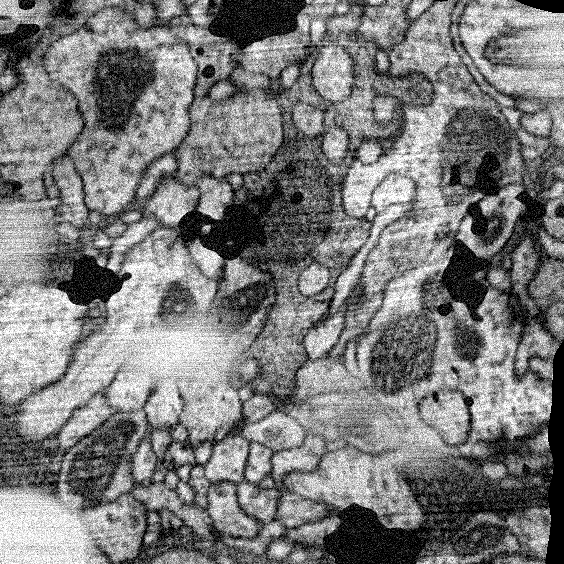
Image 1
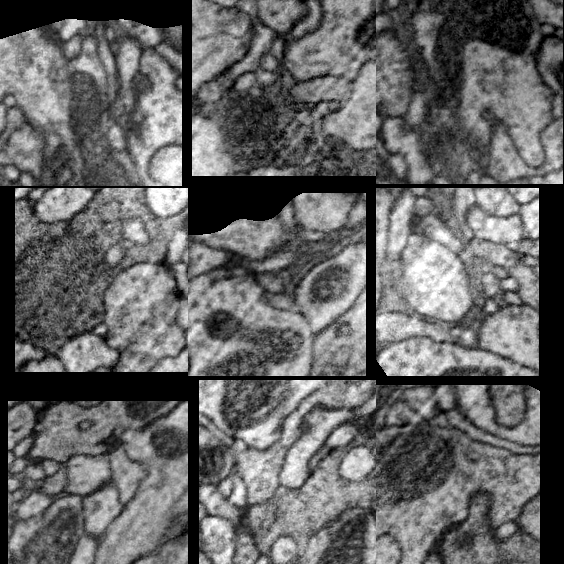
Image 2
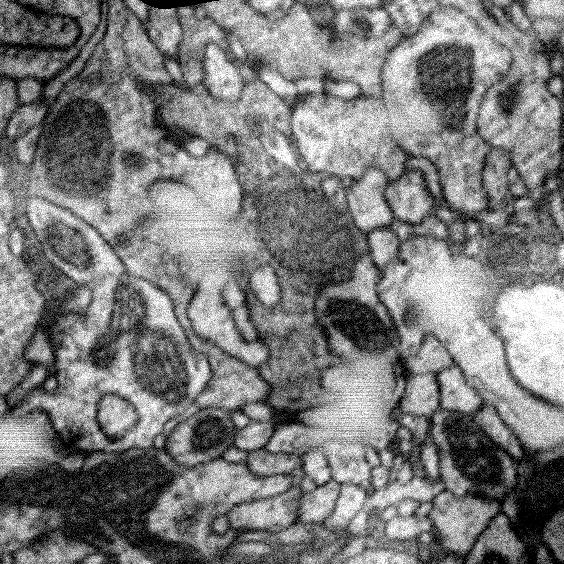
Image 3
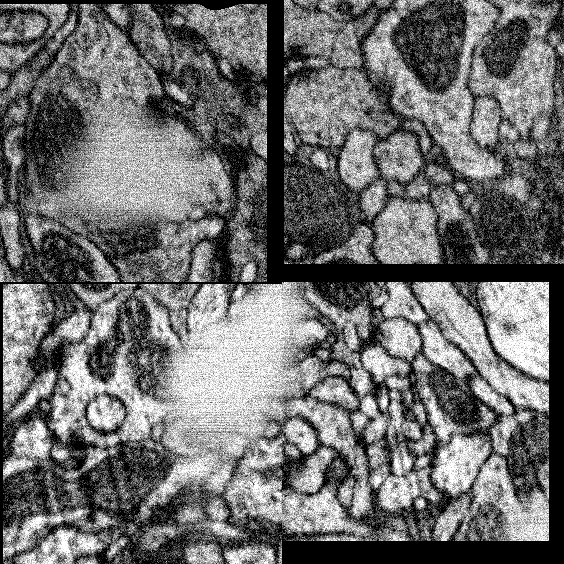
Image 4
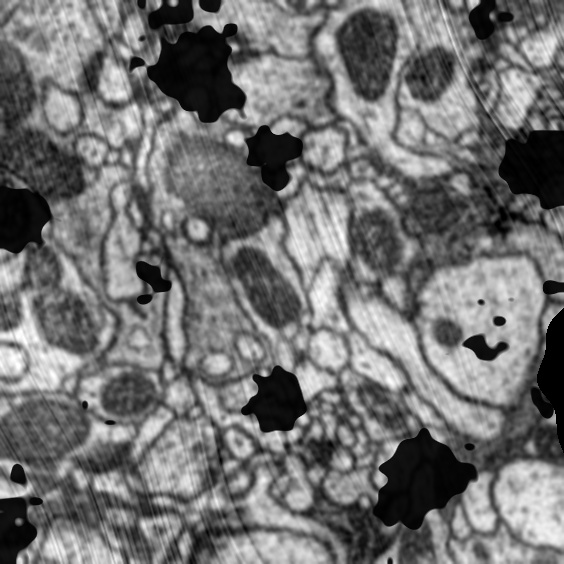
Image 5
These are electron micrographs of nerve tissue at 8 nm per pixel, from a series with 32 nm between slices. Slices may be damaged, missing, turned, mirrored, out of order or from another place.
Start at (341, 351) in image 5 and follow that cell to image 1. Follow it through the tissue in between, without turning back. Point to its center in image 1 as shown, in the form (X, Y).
(164, 407)

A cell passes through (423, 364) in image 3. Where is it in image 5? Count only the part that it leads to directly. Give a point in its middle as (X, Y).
(325, 300)

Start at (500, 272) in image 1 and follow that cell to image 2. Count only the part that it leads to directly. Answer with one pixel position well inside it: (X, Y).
(271, 284)

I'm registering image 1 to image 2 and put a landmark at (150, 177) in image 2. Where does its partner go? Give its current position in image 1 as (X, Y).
(449, 440)

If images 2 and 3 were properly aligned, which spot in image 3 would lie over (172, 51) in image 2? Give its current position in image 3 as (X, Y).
(17, 384)

